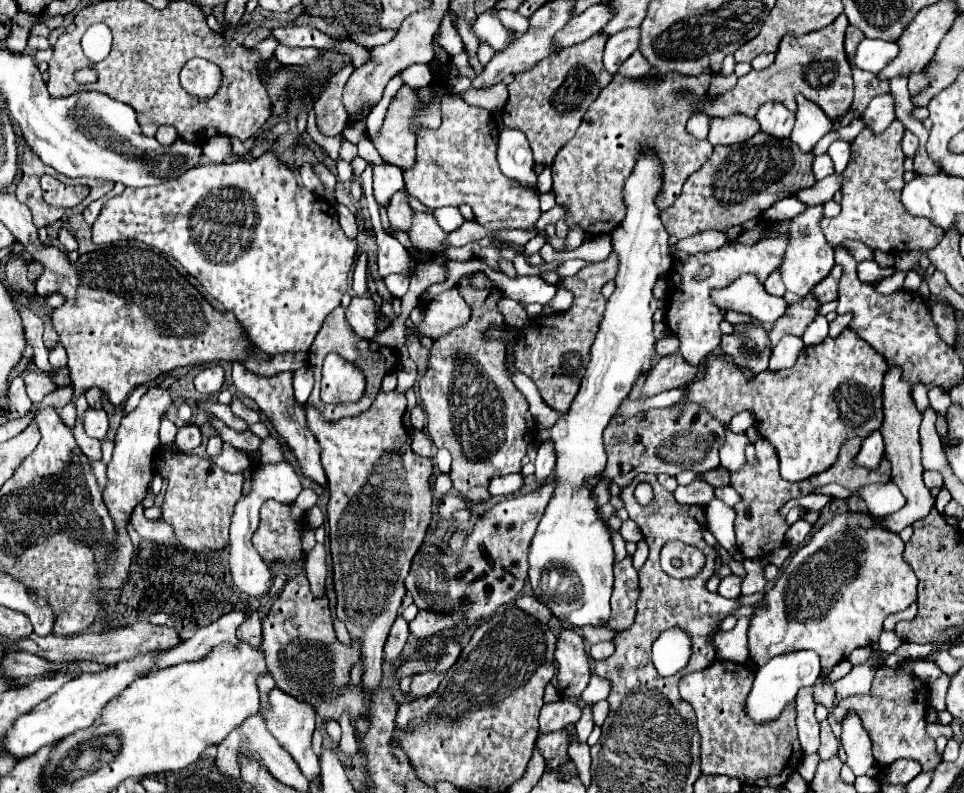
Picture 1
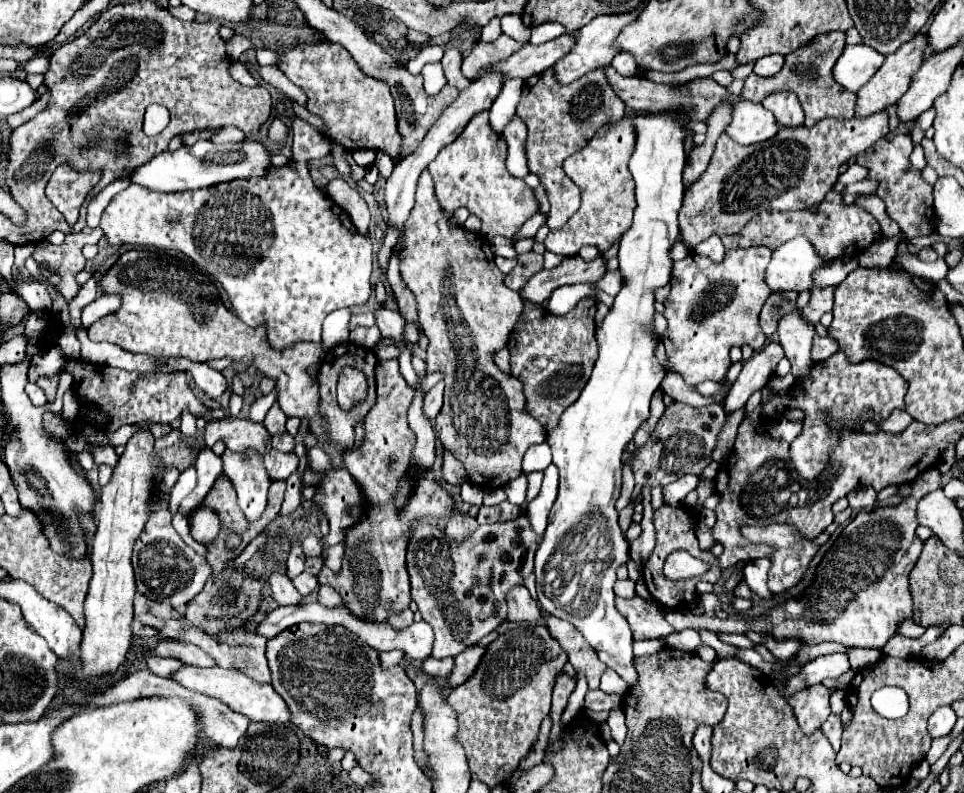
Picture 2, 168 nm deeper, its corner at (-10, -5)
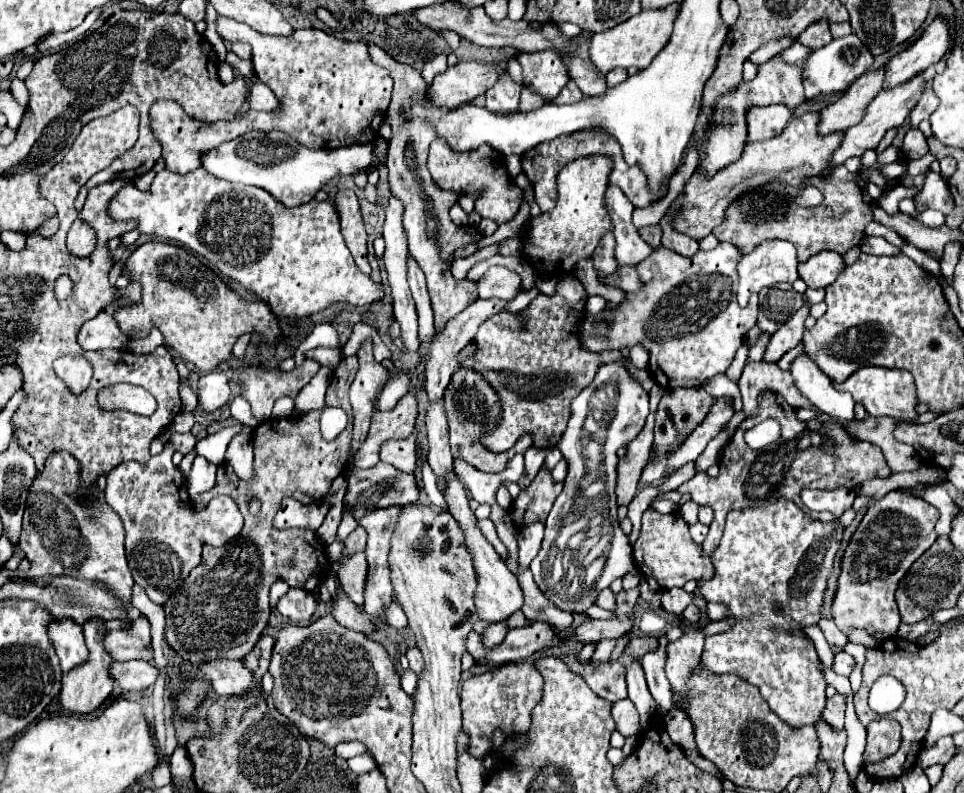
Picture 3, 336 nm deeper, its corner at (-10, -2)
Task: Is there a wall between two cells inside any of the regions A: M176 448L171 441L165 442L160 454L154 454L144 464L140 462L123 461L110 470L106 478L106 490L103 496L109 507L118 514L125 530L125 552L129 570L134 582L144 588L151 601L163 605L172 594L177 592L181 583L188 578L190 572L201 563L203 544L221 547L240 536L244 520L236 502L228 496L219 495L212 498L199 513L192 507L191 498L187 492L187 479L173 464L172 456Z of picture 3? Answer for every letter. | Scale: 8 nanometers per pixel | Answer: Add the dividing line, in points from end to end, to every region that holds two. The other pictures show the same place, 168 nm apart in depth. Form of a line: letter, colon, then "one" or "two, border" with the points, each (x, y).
A: one

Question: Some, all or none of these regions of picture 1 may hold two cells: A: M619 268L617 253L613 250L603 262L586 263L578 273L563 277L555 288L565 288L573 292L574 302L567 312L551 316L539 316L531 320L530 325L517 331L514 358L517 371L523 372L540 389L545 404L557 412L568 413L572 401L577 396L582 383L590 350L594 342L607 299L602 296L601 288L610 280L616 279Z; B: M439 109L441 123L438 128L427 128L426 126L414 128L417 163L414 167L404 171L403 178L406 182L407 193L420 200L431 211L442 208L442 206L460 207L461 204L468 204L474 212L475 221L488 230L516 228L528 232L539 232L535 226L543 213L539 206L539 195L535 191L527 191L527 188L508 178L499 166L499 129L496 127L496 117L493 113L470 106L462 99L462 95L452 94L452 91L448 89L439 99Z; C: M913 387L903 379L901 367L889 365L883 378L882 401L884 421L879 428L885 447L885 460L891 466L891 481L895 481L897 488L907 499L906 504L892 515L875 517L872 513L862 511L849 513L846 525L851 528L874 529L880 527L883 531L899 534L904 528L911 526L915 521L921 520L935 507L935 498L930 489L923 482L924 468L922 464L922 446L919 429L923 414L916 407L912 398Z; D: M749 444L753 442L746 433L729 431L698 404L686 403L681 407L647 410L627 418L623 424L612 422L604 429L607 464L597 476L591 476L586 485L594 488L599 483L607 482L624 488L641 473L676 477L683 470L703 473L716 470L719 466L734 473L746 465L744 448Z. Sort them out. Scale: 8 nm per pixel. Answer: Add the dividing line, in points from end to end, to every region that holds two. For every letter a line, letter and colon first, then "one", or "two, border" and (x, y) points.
A: one
B: one
C: one
D: two, border (728, 430), (725, 433), (725, 441), (720, 447), (719, 461), (721, 465)

